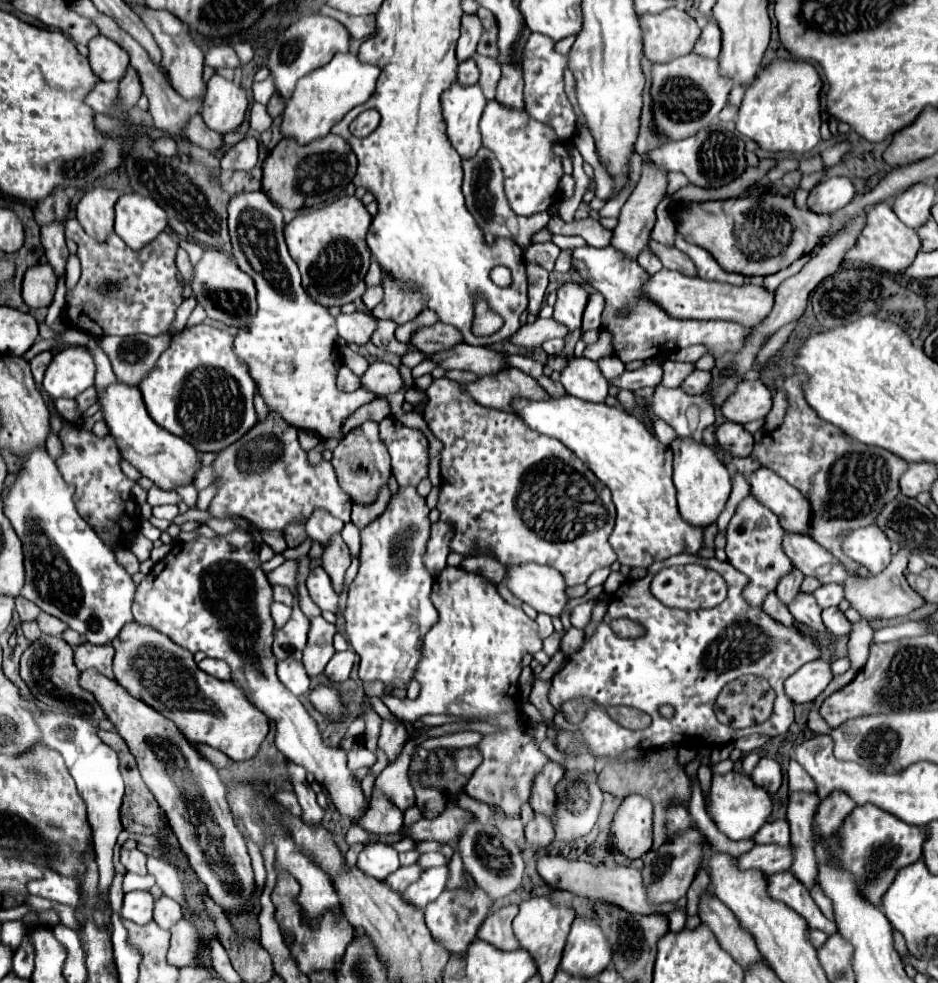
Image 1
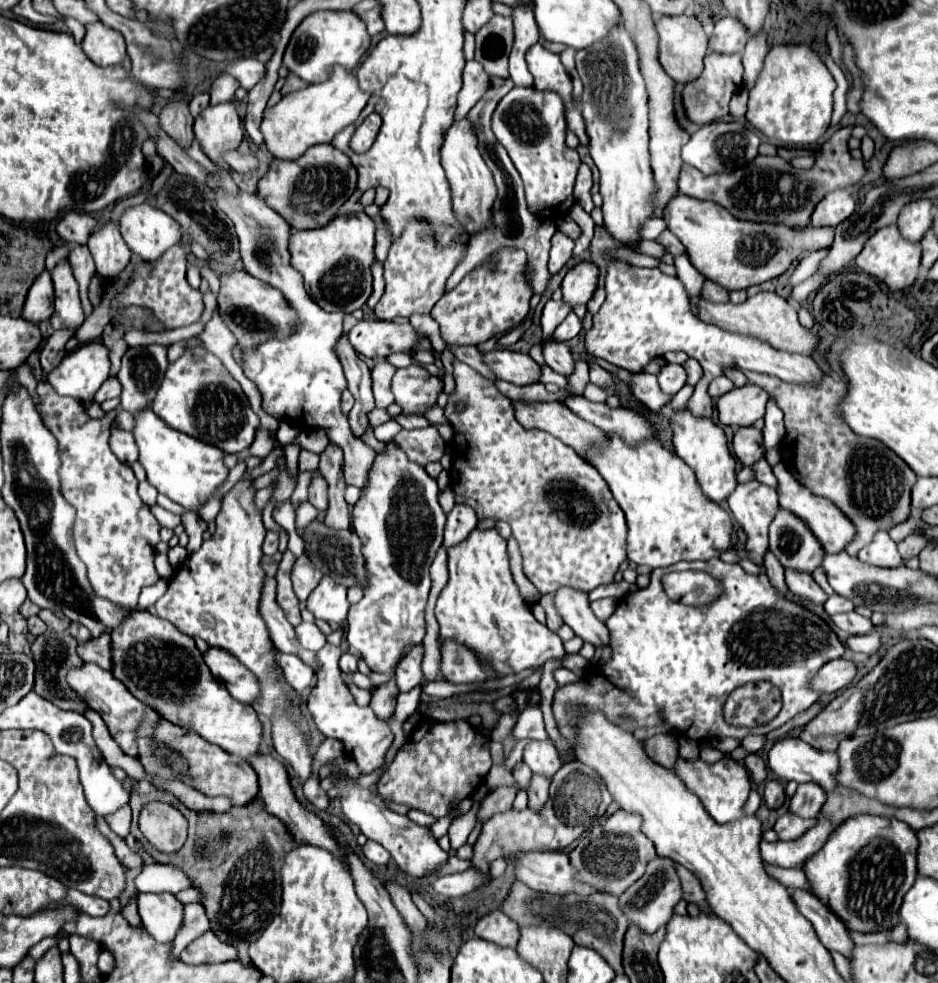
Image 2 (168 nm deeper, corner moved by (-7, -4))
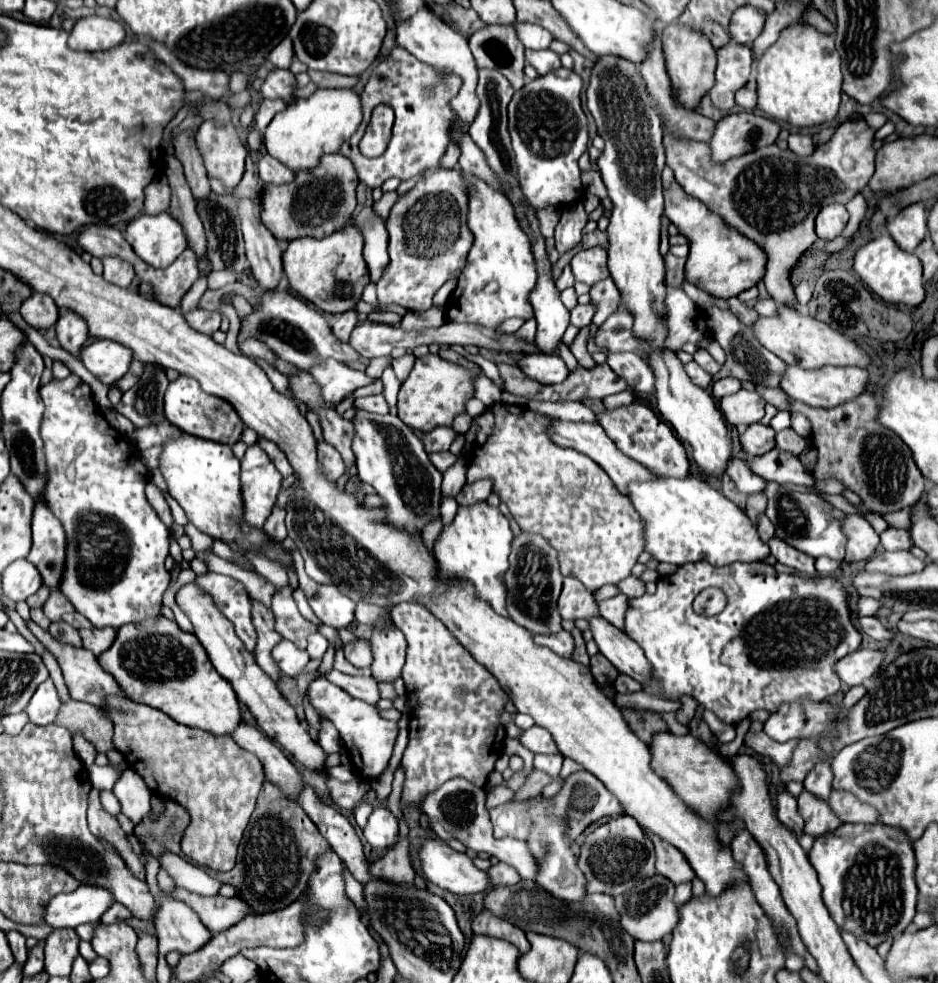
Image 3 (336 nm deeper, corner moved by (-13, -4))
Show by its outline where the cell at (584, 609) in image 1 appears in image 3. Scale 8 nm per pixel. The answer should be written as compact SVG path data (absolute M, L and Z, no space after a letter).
M617 595L617 597L613 597L613 601L601 601L599 611L611 625L615 625L617 629L623 631L623 619L625 619L627 603L629 603L629 599L625 595Z

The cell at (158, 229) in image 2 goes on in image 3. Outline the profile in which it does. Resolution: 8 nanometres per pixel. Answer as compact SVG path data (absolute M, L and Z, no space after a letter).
M167 211L159 215L139 215L127 225L123 237L133 251L155 269L169 267L185 251L183 229Z

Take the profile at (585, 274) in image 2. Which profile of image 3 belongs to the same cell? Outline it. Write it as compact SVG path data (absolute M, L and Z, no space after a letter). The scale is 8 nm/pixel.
M603 247L583 249L573 257L571 267L573 267L573 275L577 281L583 281L587 285L603 281L609 277L607 249L603 249Z

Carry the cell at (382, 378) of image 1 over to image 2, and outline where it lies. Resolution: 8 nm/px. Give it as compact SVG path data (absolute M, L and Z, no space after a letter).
M417 363L405 369L397 369L391 381L395 403L403 407L405 415L423 415L427 407L437 401L437 393L443 389L443 381Z

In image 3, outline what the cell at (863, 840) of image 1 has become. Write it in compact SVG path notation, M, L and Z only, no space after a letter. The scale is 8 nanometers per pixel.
M845 823L835 833L815 839L809 861L819 875L823 903L839 929L877 947L903 933L913 921L917 905L915 853L899 829L881 823Z

